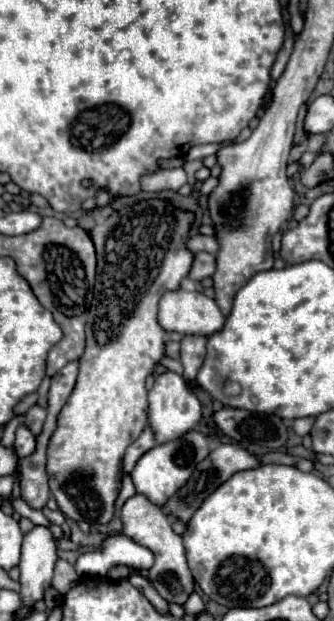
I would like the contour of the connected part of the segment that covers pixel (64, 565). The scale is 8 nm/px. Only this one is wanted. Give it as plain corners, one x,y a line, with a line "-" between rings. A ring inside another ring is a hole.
59,560
55,564
55,572
53,572
53,588
57,588
61,594
69,592
69,588
73,588
73,584
79,582
79,576
75,572
75,568
71,568
69,562

